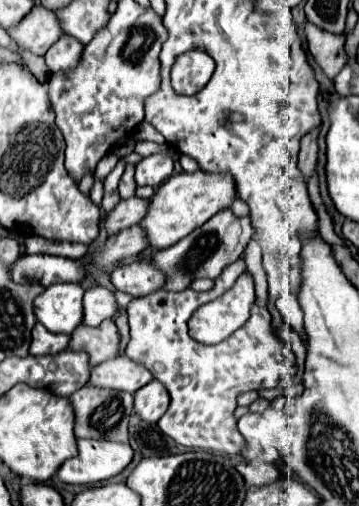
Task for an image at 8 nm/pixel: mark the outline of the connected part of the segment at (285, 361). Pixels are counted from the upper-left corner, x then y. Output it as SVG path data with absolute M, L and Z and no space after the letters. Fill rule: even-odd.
M221 273L215 280L213 289L205 291L205 293L197 293L193 289L185 289L183 293L155 291L147 297L133 299L131 305L127 307L131 339L127 343L125 355L131 361L137 361L143 367L147 367L151 371L153 379L161 381L169 391L171 405L157 423L165 435L169 435L179 445L193 447L193 449L211 449L211 451L219 451L219 453L241 453L245 449L245 439L241 437L241 433L237 429L237 419L233 417L233 411L237 407L237 401L235 401L237 395L243 391L251 391L251 389L255 389L255 391L257 389L275 389L275 387L285 389L293 383L293 377L297 375L299 367L297 367L293 349L285 349L285 341L273 333L271 313L259 305L255 305L251 309L251 317L241 329L237 329L229 339L225 339L217 345L203 345L189 337L189 333L187 333L189 317L203 303L213 301L230 289L227 284L222 285L222 281L225 280L227 283L227 279L226 274L225 277L222 277Z

